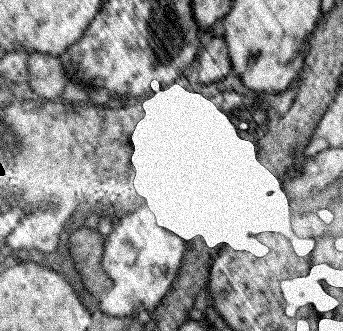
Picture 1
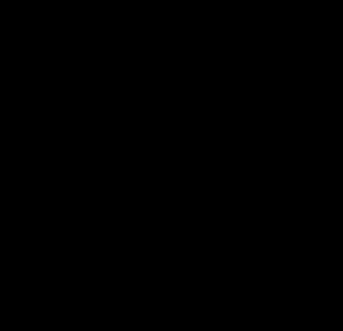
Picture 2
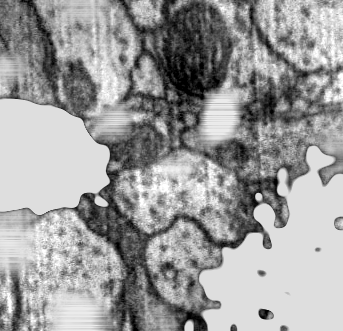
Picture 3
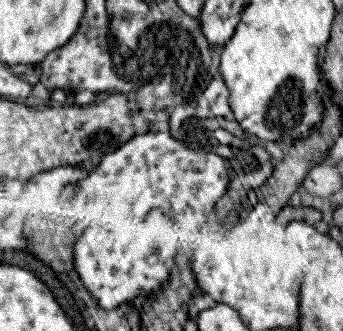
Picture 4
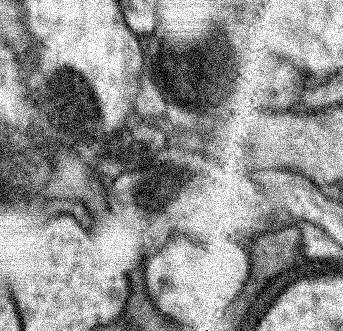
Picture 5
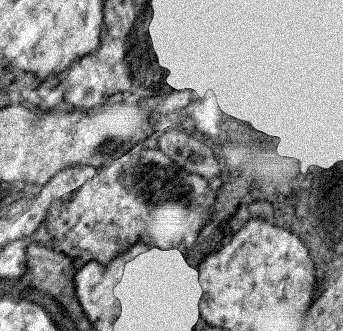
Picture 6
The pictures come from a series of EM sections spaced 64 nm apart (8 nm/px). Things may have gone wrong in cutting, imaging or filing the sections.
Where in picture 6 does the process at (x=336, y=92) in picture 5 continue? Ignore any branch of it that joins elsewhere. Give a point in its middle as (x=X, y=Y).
(x=49, y=96)

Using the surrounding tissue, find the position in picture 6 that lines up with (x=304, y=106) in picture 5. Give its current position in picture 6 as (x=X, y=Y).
(x=58, y=104)

